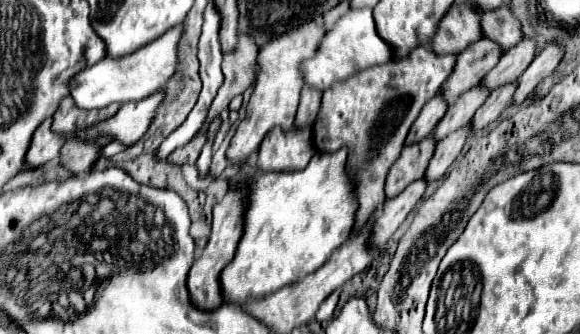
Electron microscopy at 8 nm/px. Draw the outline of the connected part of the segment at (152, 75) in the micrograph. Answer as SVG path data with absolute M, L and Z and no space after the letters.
M185 25L171 27L155 41L139 47L137 51L123 55L123 57L105 57L103 61L95 63L91 69L85 69L83 73L75 75L75 81L71 81L71 97L81 109L101 109L111 103L127 103L127 101L139 101L143 97L149 97L155 93L155 89L161 89L177 71L177 43L185 31Z

